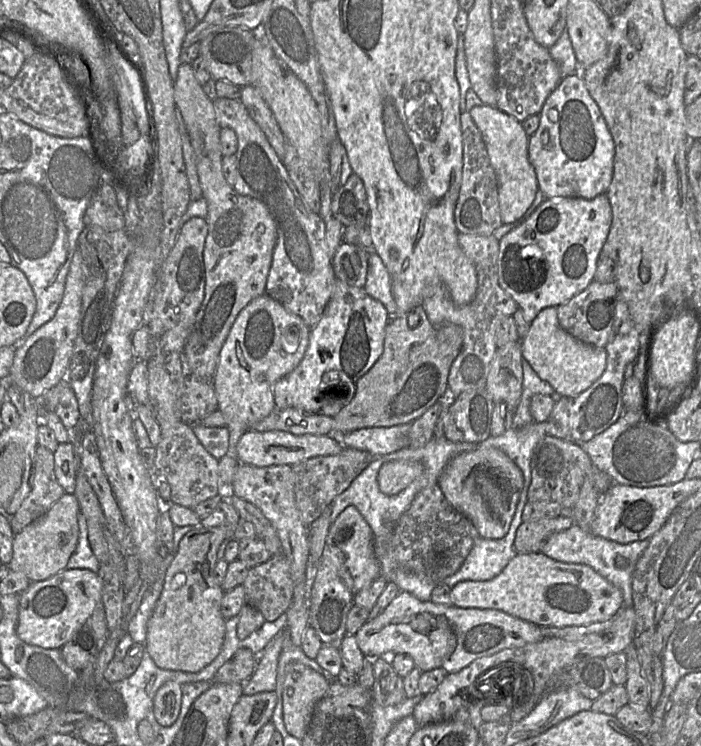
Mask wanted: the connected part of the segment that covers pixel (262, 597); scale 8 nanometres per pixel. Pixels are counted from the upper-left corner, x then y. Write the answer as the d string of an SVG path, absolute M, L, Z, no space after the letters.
M285 555L272 557L270 560L253 566L242 586L245 590L245 603L261 612L264 619L273 622L290 607L294 583L289 561Z

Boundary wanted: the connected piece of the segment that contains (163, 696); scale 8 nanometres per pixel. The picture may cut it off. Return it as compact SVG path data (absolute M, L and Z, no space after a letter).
M165 682L155 693L153 712L156 721L164 727L171 726L177 719L182 698L182 685L174 682Z

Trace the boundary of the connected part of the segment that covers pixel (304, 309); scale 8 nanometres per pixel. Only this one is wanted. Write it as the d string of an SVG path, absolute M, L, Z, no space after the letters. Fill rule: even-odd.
M216 98L214 108L220 127L231 128L238 139L237 169L233 189L240 195L260 200L271 213L277 240L266 282L266 294L286 310L300 316L313 328L321 319L332 296L336 276L326 243L326 225L313 213L297 191L267 137L239 99Z

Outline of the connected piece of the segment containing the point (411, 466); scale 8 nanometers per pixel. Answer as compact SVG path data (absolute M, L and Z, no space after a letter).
M395 460L385 462L378 472L378 485L382 493L393 496L404 491L420 477L424 467L419 462Z

